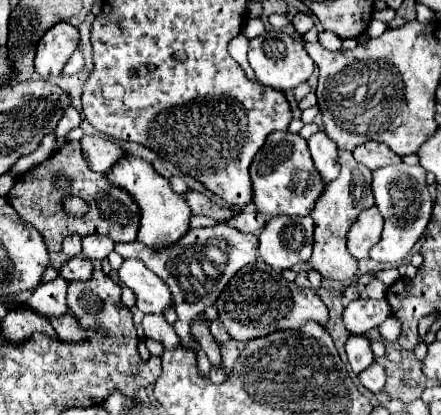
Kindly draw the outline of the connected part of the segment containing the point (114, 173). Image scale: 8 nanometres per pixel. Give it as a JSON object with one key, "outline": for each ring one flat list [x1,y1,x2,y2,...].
{"outline":[[126,153,120,161,112,165,106,173,108,181,120,189,124,189,140,207,140,227,138,241,144,245,168,245,168,241,178,241,188,231,188,221,192,217,186,199,172,191,170,181,158,175,152,163]]}

